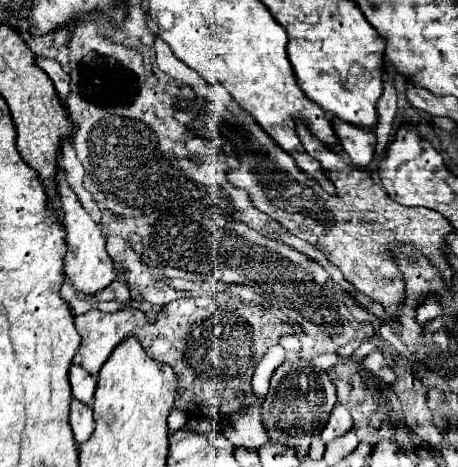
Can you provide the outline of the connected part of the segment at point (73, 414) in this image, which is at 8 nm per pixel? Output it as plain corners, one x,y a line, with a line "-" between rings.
71,400
71,408
69,408
69,426
73,430
73,436
75,436
75,442
77,444
83,444
91,432
93,432
93,426
95,426
95,420
93,420
93,410
79,402
79,400

